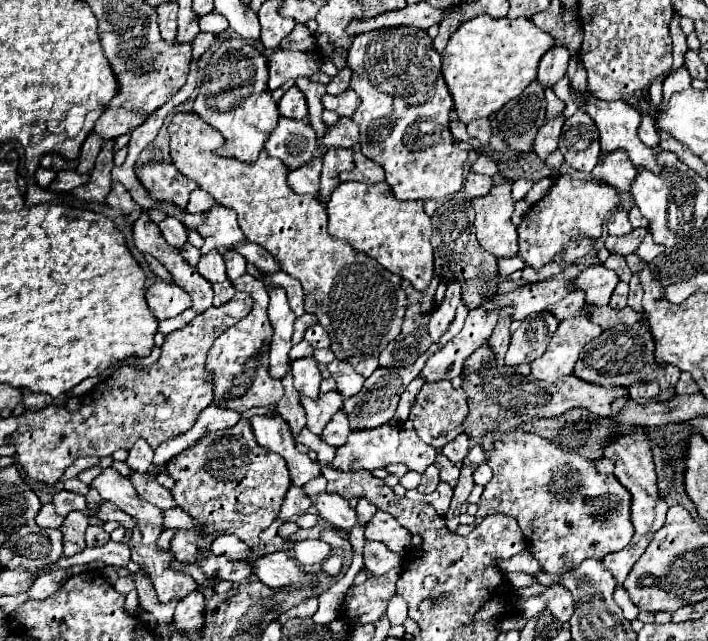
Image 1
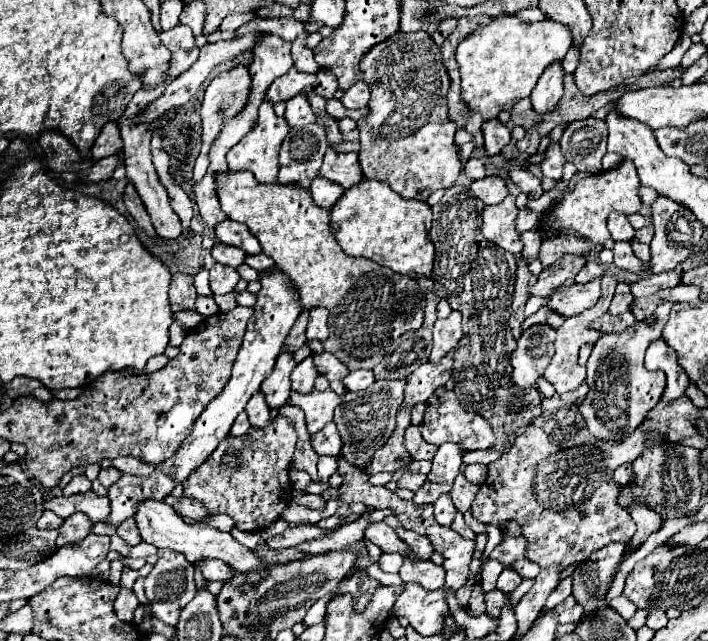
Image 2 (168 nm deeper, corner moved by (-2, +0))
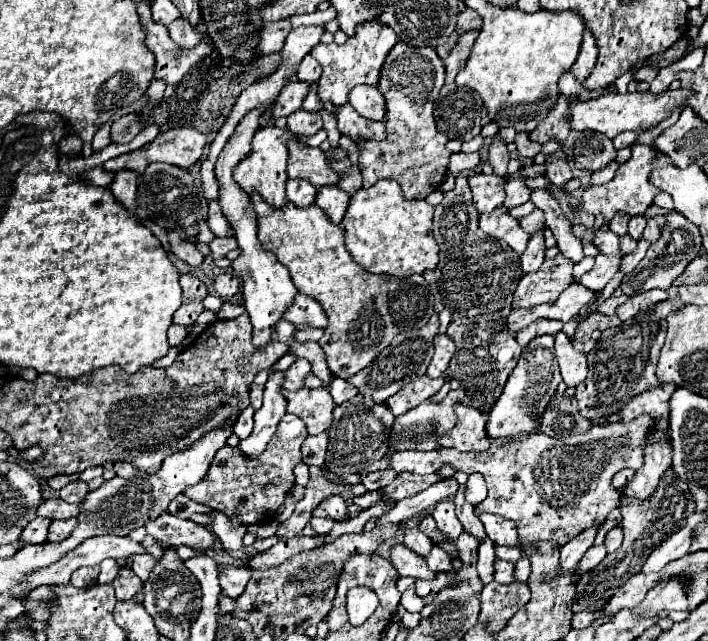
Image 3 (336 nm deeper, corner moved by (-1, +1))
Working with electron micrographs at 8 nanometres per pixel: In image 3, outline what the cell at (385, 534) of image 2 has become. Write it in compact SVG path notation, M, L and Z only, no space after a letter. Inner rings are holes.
M396 543L390 549L390 561L396 567L398 575L408 575L408 577L416 577L416 579L434 577L434 573L428 569L424 559L418 553L414 553L412 549L408 549L404 543Z

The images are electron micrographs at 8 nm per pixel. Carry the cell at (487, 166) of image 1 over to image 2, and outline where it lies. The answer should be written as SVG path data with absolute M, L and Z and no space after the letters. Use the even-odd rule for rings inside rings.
M469 158L469 160L465 162L465 166L463 166L463 172L465 172L465 176L471 178L471 180L483 178L483 176L487 174L487 172L485 172L485 166L483 166L483 162L481 162L479 158Z

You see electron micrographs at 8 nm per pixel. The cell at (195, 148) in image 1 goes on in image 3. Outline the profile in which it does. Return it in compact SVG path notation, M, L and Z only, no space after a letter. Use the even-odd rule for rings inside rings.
M256 191L250 195L256 211L258 241L272 251L282 265L288 267L296 289L316 299L328 317L328 327L320 339L326 353L328 369L334 377L350 379L368 367L382 349L402 331L412 331L428 323L434 297L422 275L396 279L392 275L372 275L362 271L346 251L344 229L328 219L316 203L312 207L296 207L286 203L282 209L268 207Z

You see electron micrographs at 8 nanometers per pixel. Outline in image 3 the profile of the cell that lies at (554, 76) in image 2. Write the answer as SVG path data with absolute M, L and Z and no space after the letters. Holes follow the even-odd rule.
M560 95L560 99L556 99L556 103L548 111L548 115L530 133L530 139L538 141L538 143L546 143L552 137L556 137L558 141L564 141L566 135L568 135L568 131L570 131L568 119L564 119L564 111L568 111L568 107L570 105L568 105L566 97Z

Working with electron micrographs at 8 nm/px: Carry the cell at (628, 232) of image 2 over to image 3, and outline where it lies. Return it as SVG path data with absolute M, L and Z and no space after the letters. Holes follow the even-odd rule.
M618 213L616 217L612 217L612 221L610 221L610 231L612 233L616 233L616 235L626 235L626 227L628 227L628 219L630 219L630 215L628 213Z

